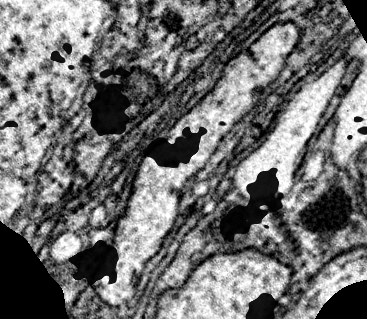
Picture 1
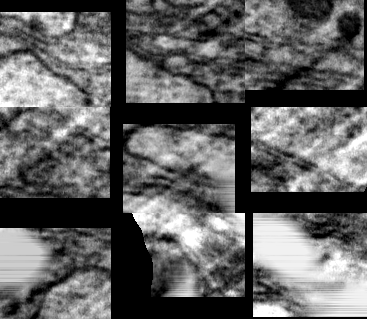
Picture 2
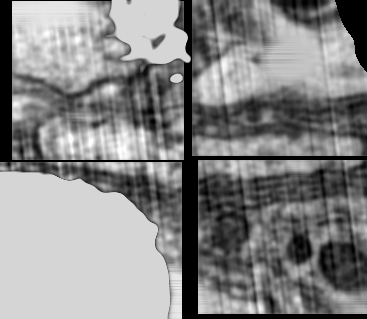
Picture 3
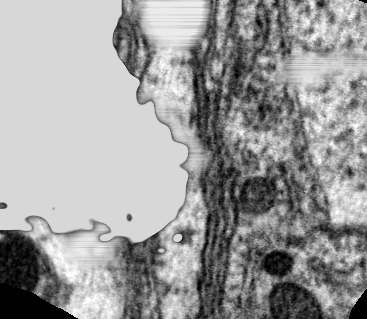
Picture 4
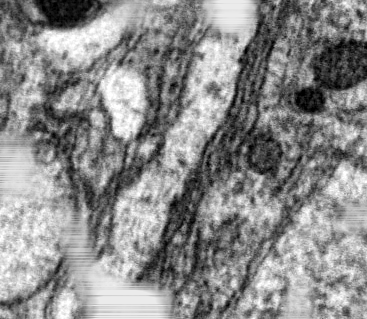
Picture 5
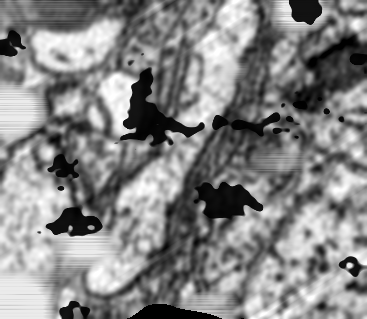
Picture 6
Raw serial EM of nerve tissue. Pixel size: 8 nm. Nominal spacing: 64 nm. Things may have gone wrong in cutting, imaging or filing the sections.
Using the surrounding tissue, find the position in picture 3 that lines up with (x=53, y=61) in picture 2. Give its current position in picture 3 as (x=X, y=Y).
(x=46, y=93)

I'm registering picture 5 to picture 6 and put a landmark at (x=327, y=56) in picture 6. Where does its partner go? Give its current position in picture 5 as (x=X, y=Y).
(x=327, y=56)

